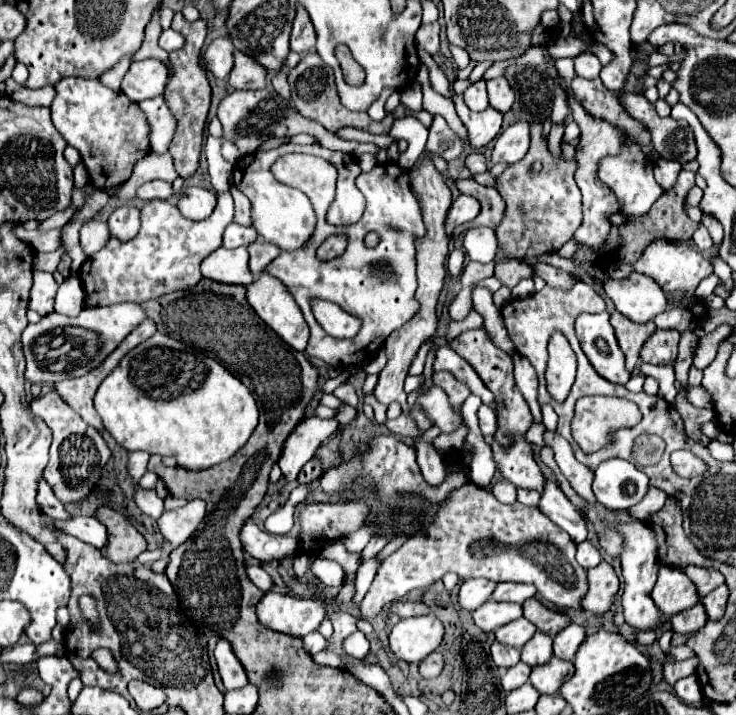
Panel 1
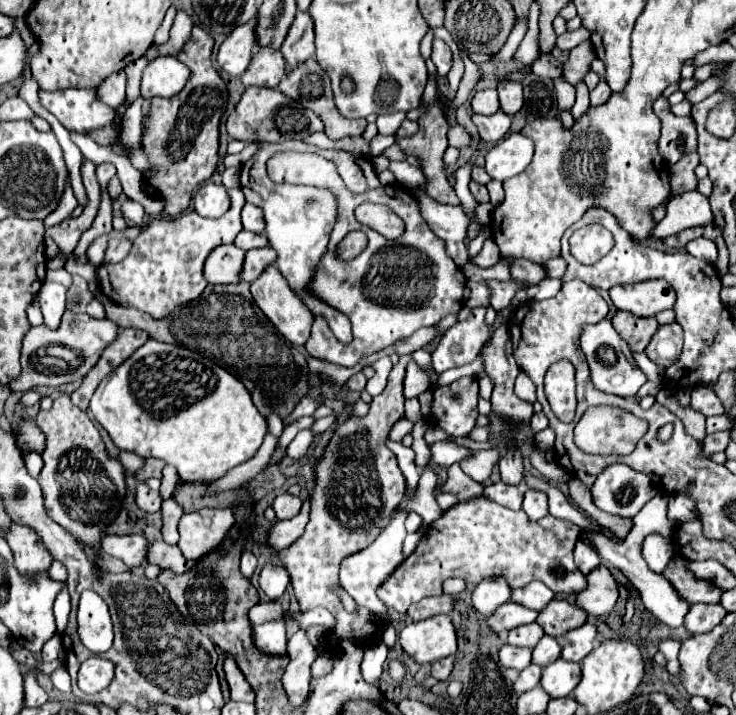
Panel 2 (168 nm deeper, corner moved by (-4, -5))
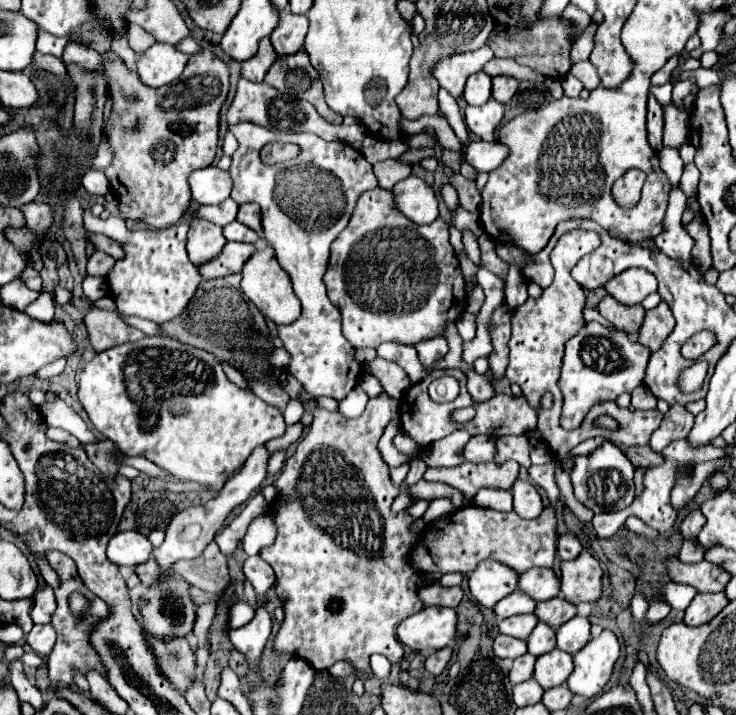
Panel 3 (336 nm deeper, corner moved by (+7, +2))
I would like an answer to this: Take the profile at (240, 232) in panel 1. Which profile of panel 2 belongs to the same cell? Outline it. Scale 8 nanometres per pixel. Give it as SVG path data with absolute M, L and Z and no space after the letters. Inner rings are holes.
M241 231L237 237L235 237L235 245L243 251L249 251L249 249L257 249L257 247L267 247L267 237L263 233L251 233L251 231Z

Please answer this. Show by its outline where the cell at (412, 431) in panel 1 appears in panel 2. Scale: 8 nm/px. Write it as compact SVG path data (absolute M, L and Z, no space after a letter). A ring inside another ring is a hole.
M440 441L435 445L429 445L431 453L433 453L433 463L441 465L441 467L449 467L453 463L461 463L465 459L469 459L473 455L471 449L467 447L459 447L450 441ZM439 447L439 449L437 449Z

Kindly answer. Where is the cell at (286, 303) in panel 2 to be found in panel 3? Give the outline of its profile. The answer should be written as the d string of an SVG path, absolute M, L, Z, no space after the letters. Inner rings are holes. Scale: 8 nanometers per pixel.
M266 246L264 250L254 252L250 256L250 260L244 264L244 268L242 268L242 290L256 304L256 308L268 320L272 320L276 326L290 324L300 316L300 300L296 298L296 294L294 294L294 290L290 286L290 278L278 266L272 246Z

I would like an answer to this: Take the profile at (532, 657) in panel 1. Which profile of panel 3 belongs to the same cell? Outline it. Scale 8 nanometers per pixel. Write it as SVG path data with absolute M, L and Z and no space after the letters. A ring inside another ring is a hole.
M538 622L538 626L534 628L534 632L528 638L528 652L538 658L538 656L542 656L542 654L546 654L546 652L550 652L554 648L556 648L556 634L554 634L554 630L548 628L546 624Z

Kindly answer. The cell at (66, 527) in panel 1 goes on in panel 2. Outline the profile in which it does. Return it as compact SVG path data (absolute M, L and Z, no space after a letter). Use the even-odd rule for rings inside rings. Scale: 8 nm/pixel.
M103 535L103 551L125 561L129 571L135 571L147 561L149 541L141 535Z

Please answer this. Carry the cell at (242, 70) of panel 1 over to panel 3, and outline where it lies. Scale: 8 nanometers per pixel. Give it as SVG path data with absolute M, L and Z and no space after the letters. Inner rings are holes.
M270 38L260 40L258 52L252 58L242 62L242 78L252 80L252 82L262 82L266 72L268 72L268 68L274 64L276 58L278 56L276 56L276 52L274 52L274 48L270 44Z

